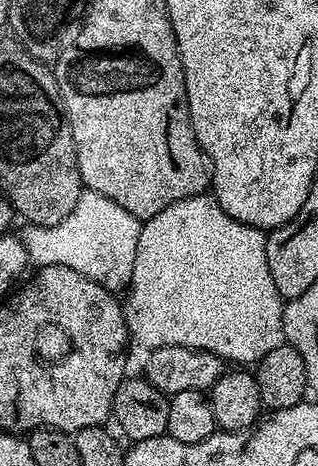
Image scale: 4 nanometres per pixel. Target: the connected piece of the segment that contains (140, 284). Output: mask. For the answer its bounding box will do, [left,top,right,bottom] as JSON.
[126,192,284,364]

